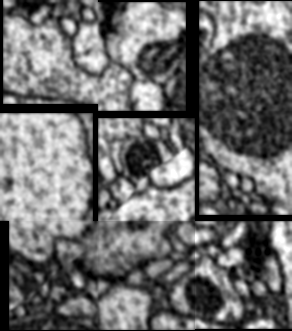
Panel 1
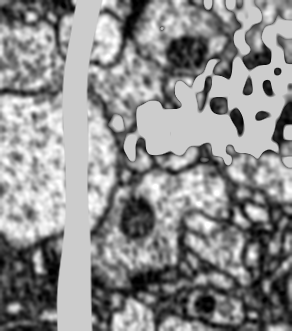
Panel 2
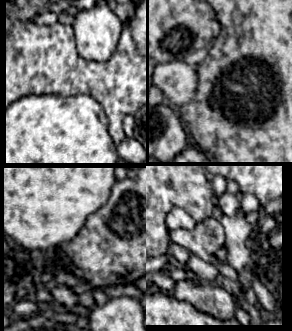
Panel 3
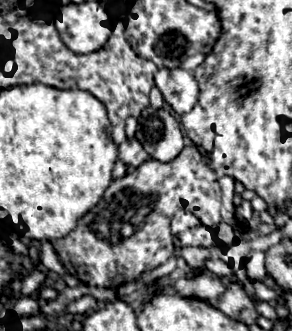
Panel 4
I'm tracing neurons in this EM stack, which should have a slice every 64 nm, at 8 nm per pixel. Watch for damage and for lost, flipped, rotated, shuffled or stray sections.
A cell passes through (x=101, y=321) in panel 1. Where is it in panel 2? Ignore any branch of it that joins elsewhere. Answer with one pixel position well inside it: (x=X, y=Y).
(x=135, y=329)

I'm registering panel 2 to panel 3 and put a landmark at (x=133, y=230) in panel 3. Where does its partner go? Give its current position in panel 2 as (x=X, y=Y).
(x=138, y=230)

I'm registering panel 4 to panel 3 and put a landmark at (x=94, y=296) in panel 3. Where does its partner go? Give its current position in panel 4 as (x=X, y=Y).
(x=90, y=300)

